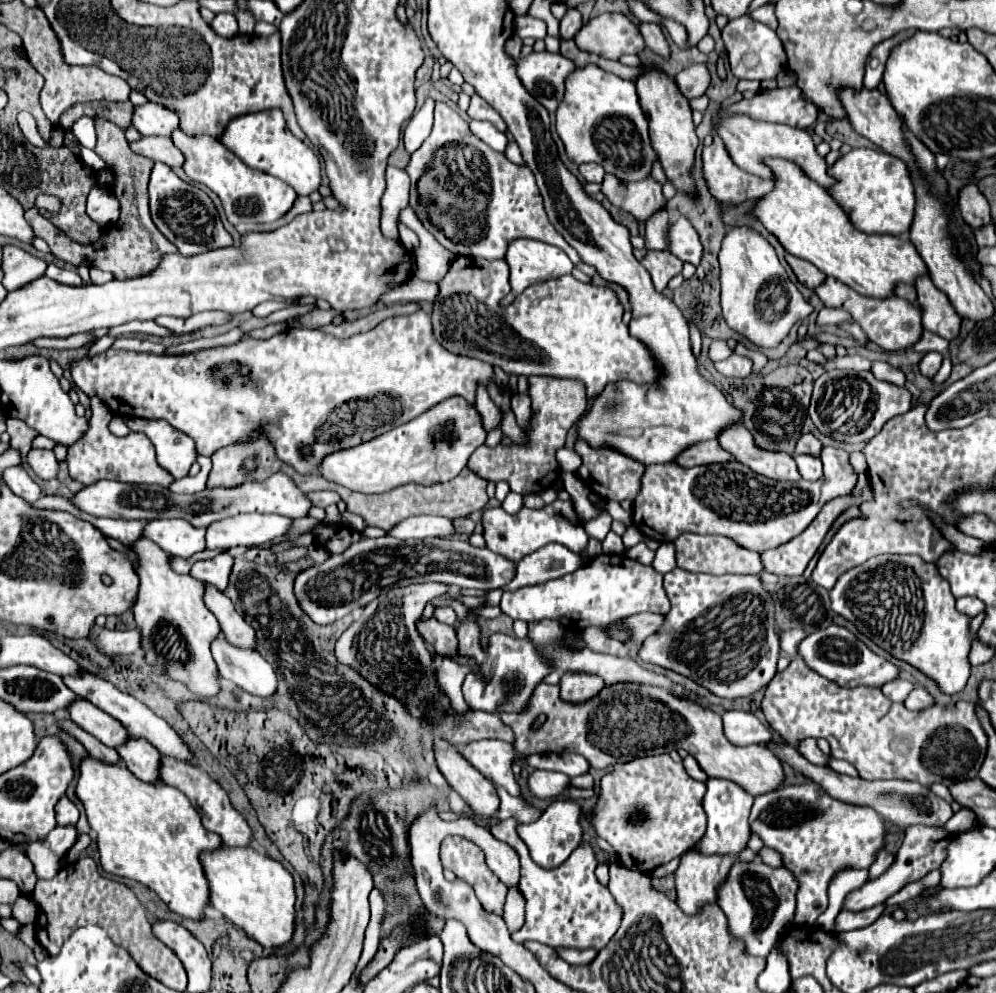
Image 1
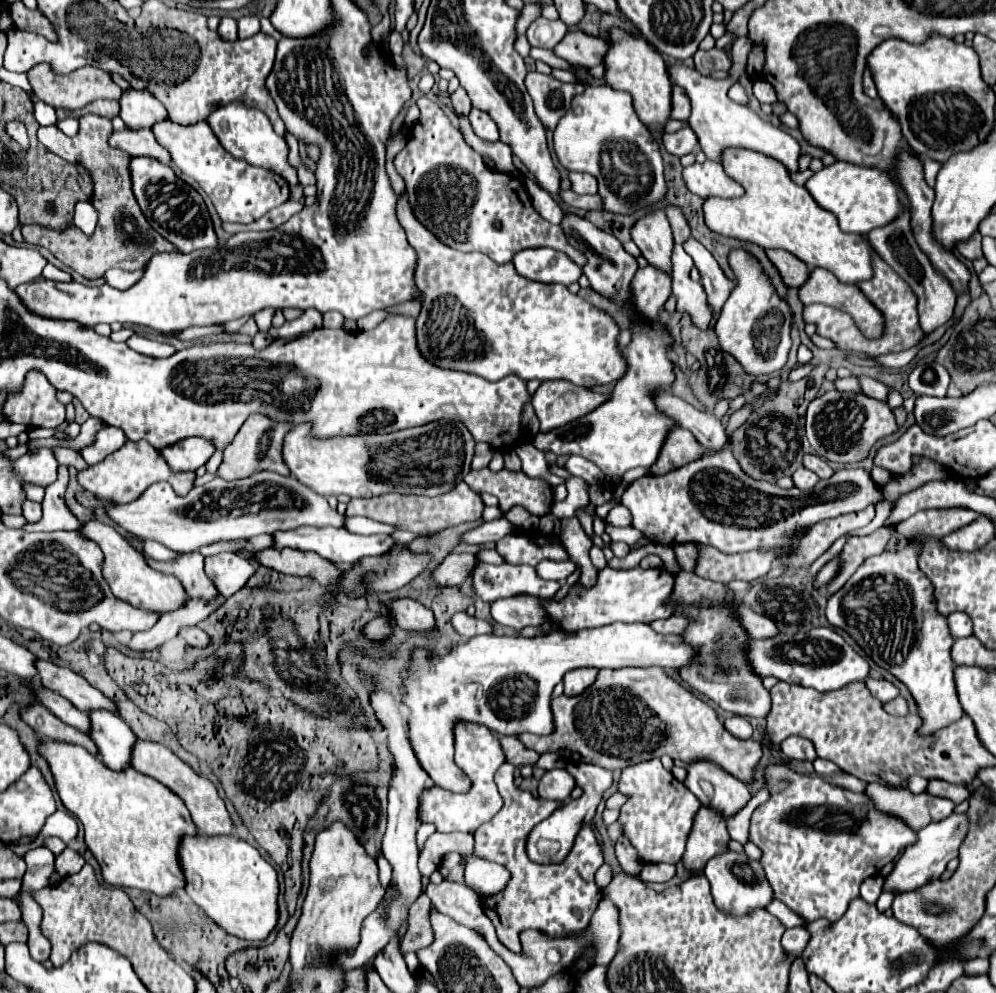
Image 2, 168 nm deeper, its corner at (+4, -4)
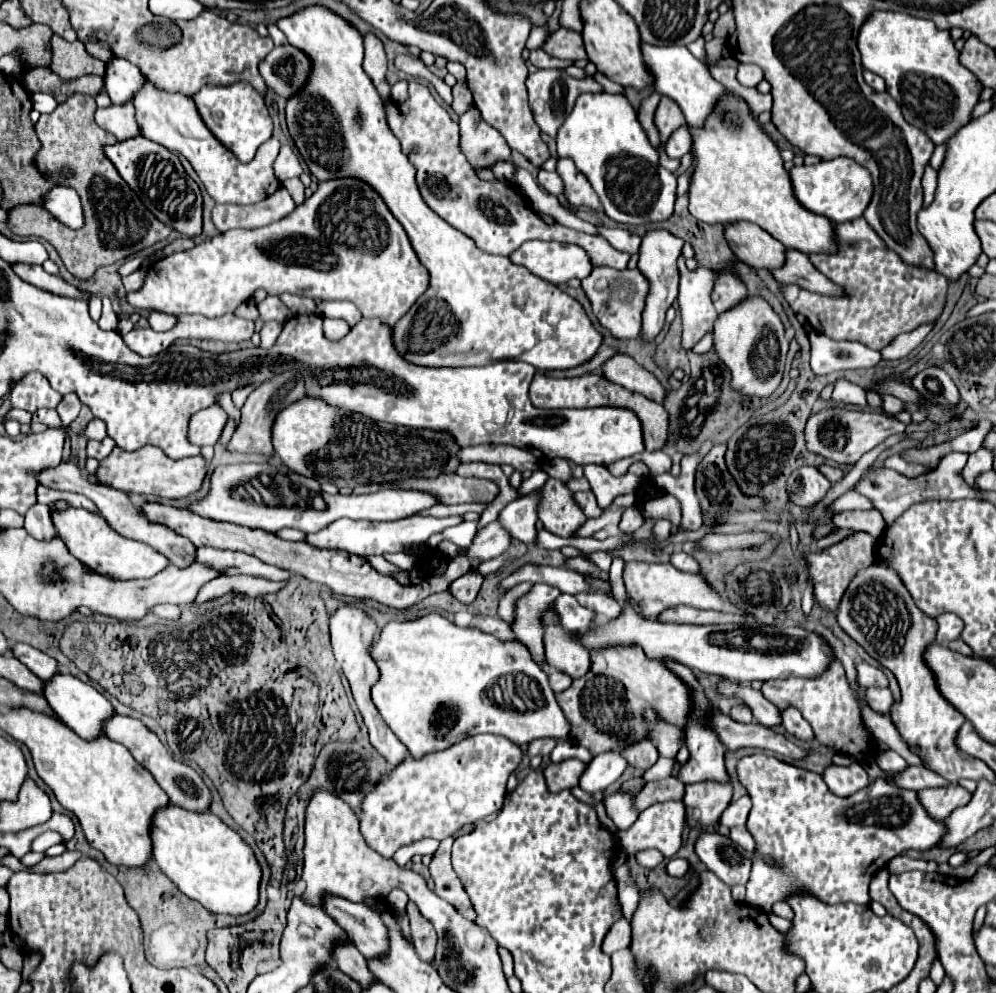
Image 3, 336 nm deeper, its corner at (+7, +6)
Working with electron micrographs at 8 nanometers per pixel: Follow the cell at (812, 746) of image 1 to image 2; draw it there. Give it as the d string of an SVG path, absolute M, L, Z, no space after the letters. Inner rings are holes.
M790 736L784 740L784 746L780 744L780 748L784 748L782 752L792 758L792 760L814 760L816 758L816 750L814 750L814 744L806 738L800 738L800 736Z

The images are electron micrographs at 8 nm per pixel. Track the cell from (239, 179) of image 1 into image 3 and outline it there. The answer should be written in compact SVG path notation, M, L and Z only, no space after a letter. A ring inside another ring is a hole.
M145 80L141 90L133 96L133 106L135 106L135 120L139 124L141 134L145 138L169 148L171 152L183 154L191 162L199 180L203 182L205 190L209 192L209 196L215 202L219 202L219 204L223 204L223 202L257 204L279 188L279 180L273 174L273 162L279 154L279 142L275 138L261 144L255 158L249 164L241 164L207 130L207 126L203 124L203 120L195 108L195 102L189 96L183 96L179 92L163 92L159 88L155 88L149 80Z

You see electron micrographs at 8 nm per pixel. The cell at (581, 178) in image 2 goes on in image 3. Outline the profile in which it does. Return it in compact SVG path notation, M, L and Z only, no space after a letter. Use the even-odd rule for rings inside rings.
M559 158L557 174L563 180L563 194L571 206L587 206L591 210L601 210L599 196L591 188L589 180L575 168L571 158Z

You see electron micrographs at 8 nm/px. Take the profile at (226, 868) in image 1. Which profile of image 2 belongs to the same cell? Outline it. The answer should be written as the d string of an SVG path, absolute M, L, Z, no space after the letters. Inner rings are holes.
M234 834L214 838L184 836L180 844L180 864L186 876L186 888L176 890L174 894L180 892L180 896L194 902L194 906L206 912L208 918L212 918L228 934L258 942L266 940L276 928L280 894L278 874L256 848Z

